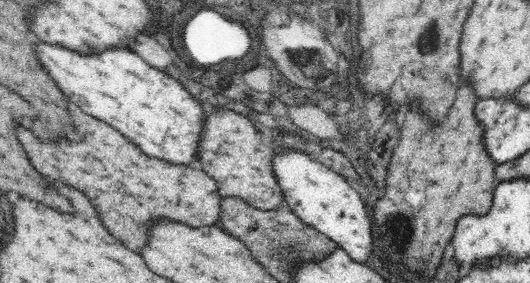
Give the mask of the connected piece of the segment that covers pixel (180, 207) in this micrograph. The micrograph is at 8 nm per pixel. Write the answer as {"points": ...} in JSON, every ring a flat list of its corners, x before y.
{"points":[[72,104,70,110,76,128,82,132,82,140,44,142,26,126,20,126,20,144,24,144,32,166,36,166,42,176,50,178,54,184,72,186,98,204,108,230,132,252,142,254,150,242,150,230,156,222,168,220,192,228,220,224,224,198,220,196,216,178,194,166,174,166,170,162,150,158,120,130,110,128,108,122,82,112,76,104]]}

